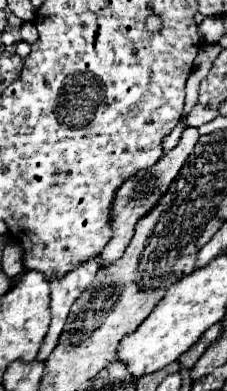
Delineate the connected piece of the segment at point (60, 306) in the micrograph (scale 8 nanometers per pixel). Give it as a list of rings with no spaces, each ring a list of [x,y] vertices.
[[[90,260],[88,264],[82,264],[80,268],[76,268],[76,272],[68,272],[68,276],[50,282],[50,290],[52,290],[50,316],[52,316],[52,320],[50,320],[48,334],[46,334],[46,338],[44,338],[42,346],[40,346],[40,352],[38,352],[36,360],[40,360],[40,362],[48,360],[50,352],[56,348],[58,338],[60,338],[60,334],[64,330],[66,318],[70,314],[70,306],[84,292],[84,288],[92,282],[98,268],[100,268],[98,262]]]

